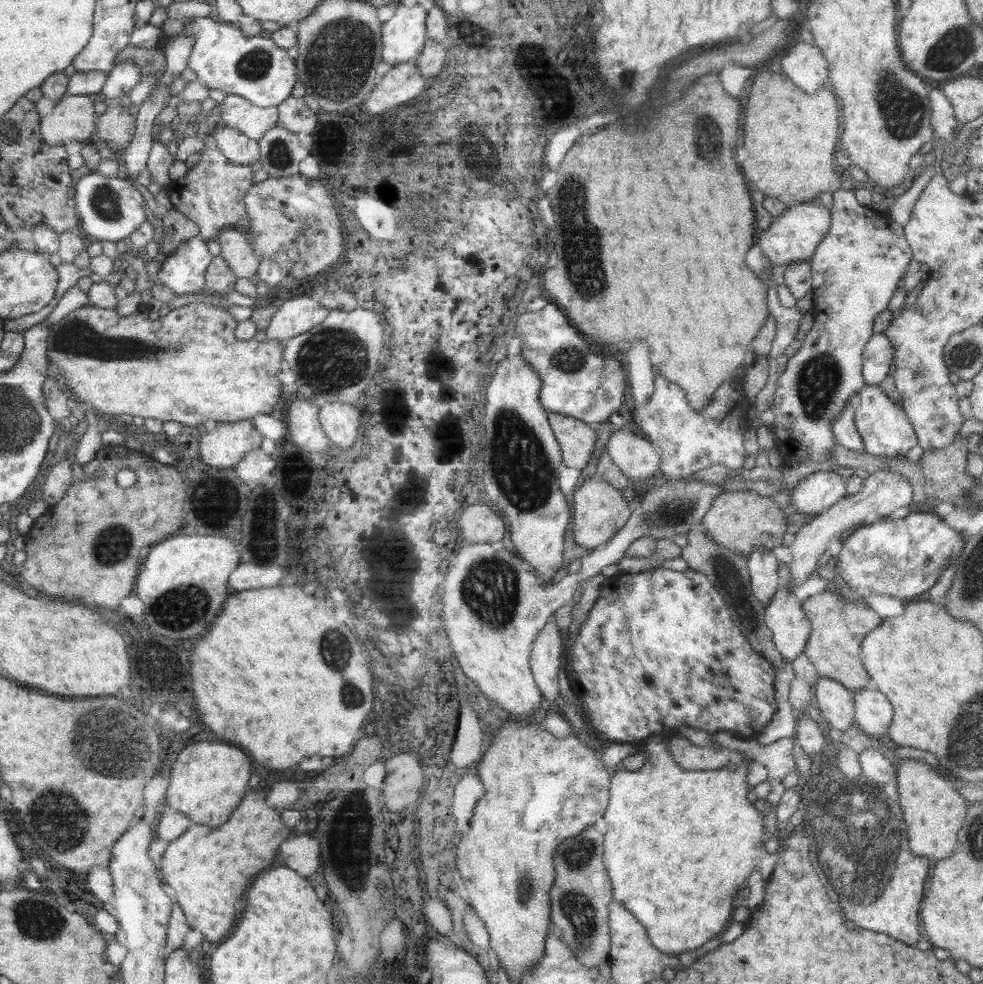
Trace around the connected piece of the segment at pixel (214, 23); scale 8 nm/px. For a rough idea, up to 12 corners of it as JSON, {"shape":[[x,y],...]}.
{"shape":[[215,15],[190,19],[189,68],[260,108],[297,81],[269,35]]}

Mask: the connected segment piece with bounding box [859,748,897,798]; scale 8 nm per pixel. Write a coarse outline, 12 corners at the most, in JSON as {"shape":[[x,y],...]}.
{"shape":[[882,751],[859,755],[864,779],[896,798],[895,766]]}

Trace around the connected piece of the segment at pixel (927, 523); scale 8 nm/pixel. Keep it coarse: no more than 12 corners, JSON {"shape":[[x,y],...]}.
{"shape":[[908,512],[845,535],[855,596],[926,597],[965,539]]}

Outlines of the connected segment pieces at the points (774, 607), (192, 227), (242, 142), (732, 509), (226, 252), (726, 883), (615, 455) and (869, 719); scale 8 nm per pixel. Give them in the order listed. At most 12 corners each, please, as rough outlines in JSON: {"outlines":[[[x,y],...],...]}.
{"outlines":[[[785,586],[765,605],[777,651],[793,661],[803,652],[811,622]],[[174,208],[160,221],[170,255],[199,234],[199,226]],[[232,127],[213,129],[217,147],[232,163],[252,165],[259,141]],[[726,490],[702,524],[747,558],[781,546],[787,515],[770,497]],[[227,227],[216,240],[237,278],[251,279],[260,260],[244,229]],[[745,758],[611,775],[604,866],[658,950],[716,941],[763,845]],[[624,427],[605,450],[632,482],[660,473],[655,445]],[[878,690],[853,692],[856,724],[885,738],[894,717]]]}

